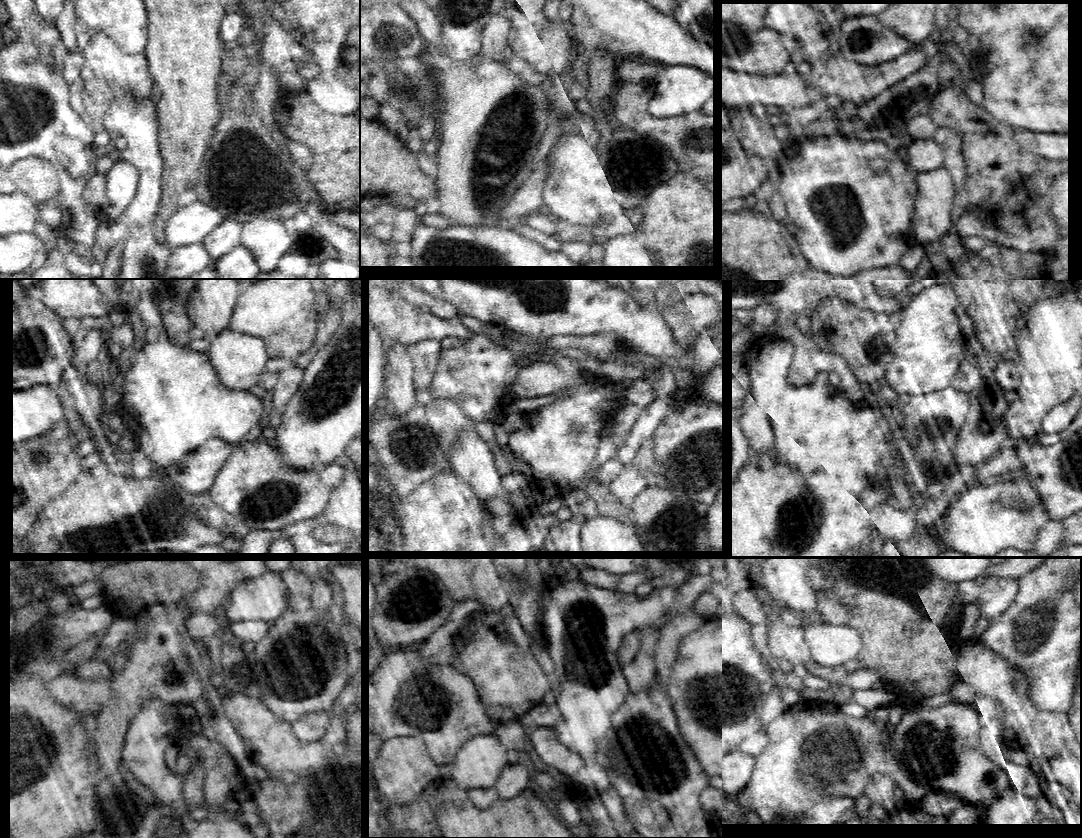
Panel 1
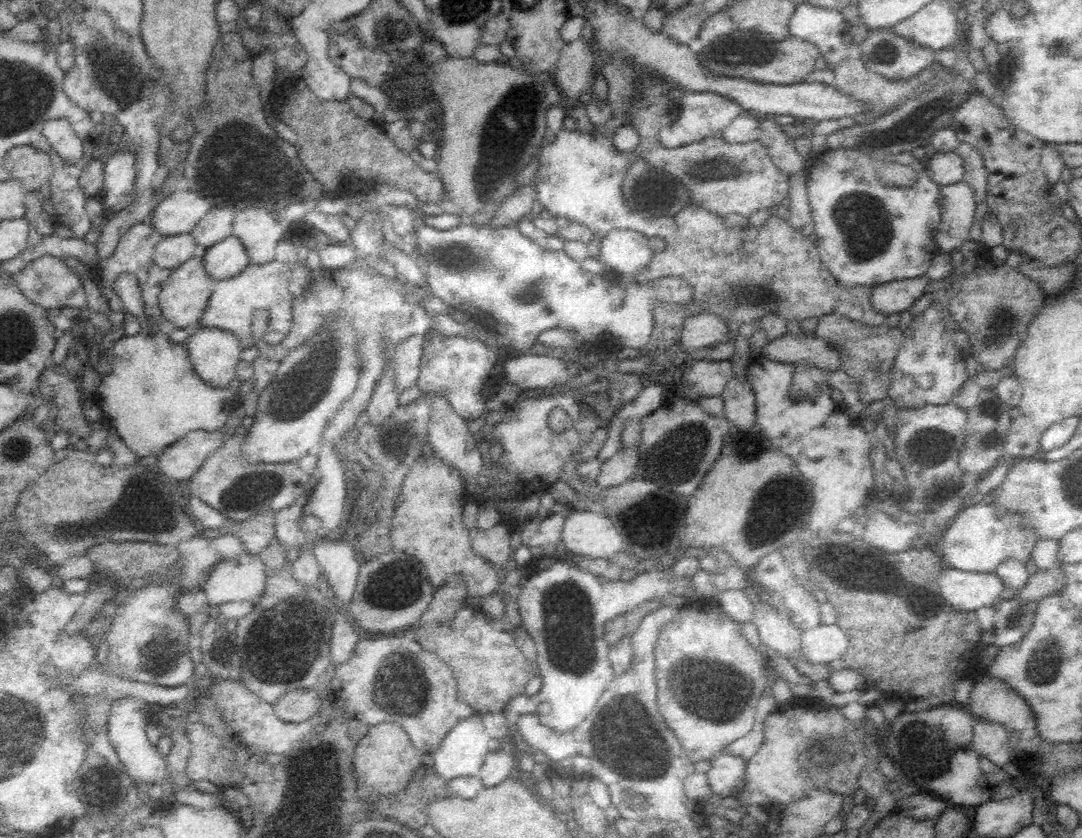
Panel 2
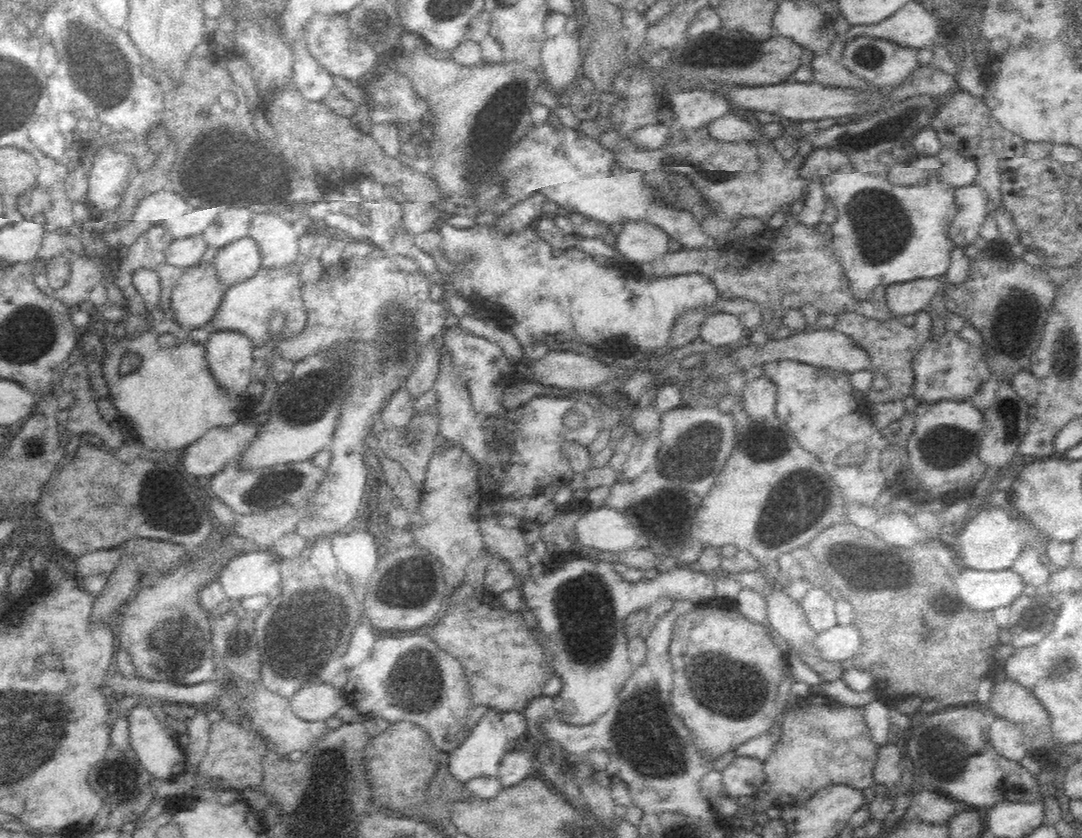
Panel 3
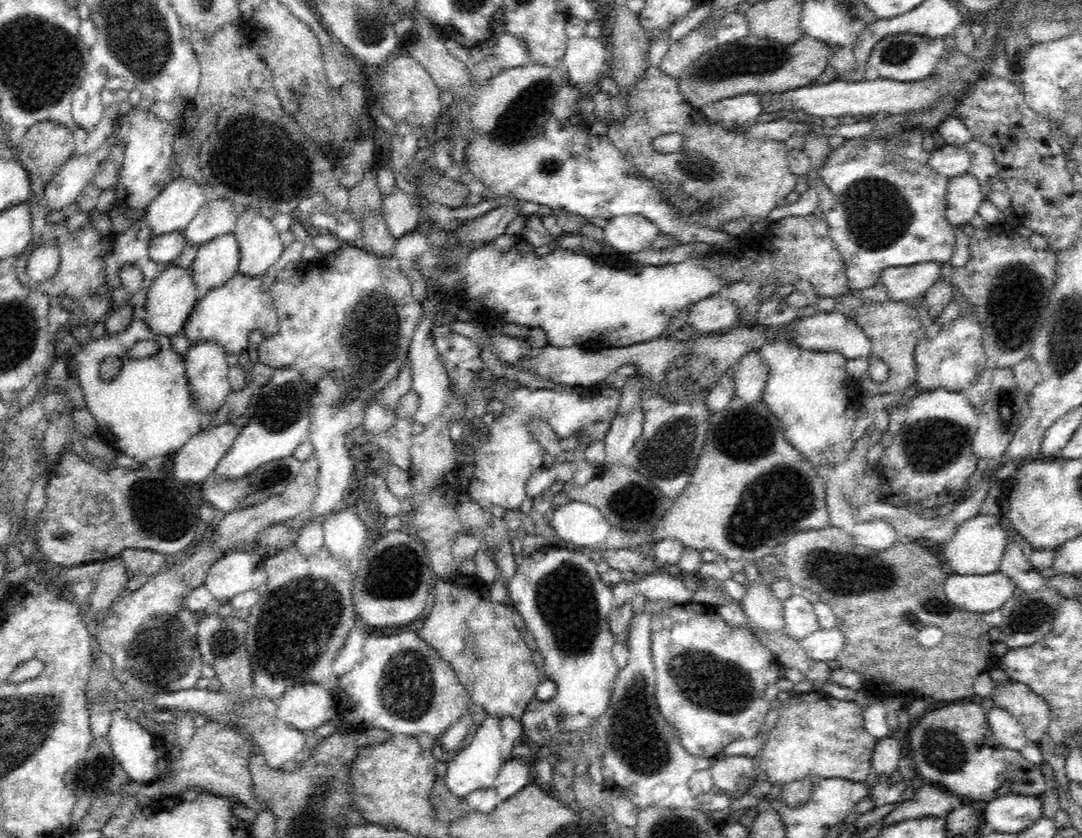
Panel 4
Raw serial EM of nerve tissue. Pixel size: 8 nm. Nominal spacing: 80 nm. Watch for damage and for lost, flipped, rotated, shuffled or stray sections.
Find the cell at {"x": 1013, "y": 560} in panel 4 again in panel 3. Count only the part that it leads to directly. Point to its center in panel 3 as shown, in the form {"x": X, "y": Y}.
{"x": 1028, "y": 563}

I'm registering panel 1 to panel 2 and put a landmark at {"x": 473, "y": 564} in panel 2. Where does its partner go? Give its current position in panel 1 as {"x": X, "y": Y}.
{"x": 491, "y": 577}

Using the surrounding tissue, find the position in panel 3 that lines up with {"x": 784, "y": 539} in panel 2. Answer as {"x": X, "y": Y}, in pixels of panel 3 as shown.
{"x": 801, "y": 538}

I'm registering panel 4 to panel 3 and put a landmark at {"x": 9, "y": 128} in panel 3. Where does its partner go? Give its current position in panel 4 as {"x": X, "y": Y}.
{"x": 48, "y": 100}

